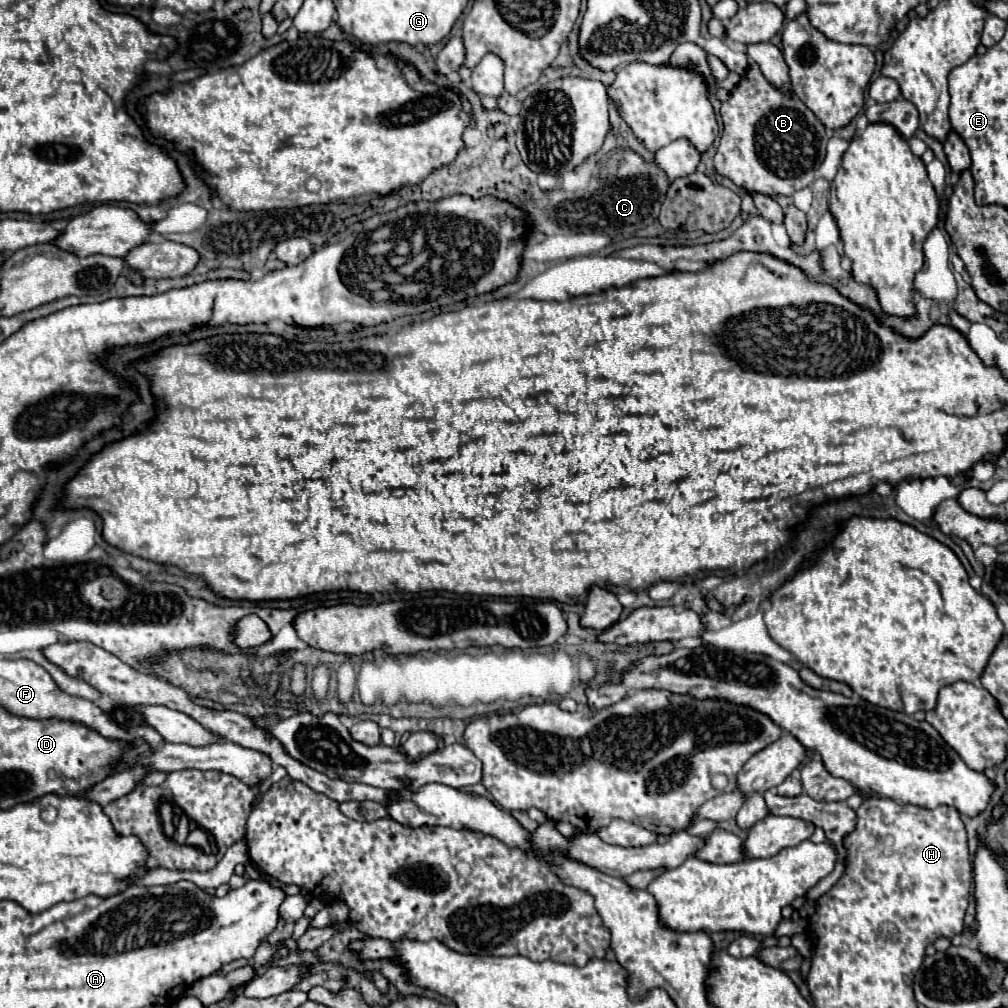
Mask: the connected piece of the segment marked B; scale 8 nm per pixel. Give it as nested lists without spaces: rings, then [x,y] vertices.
[[[750,61],[748,71],[742,75],[740,83],[730,91],[730,97],[722,103],[720,115],[724,121],[724,133],[714,157],[714,171],[718,175],[732,179],[734,185],[744,189],[748,195],[760,193],[766,197],[794,195],[796,191],[808,187],[816,179],[816,171],[826,155],[826,127],[798,97],[786,97],[780,91],[776,91],[764,79],[754,61]]]

